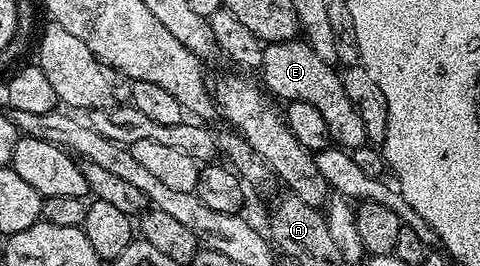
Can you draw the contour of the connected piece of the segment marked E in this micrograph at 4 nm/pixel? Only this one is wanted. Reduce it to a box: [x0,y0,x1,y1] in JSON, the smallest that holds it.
[260,39,367,150]

